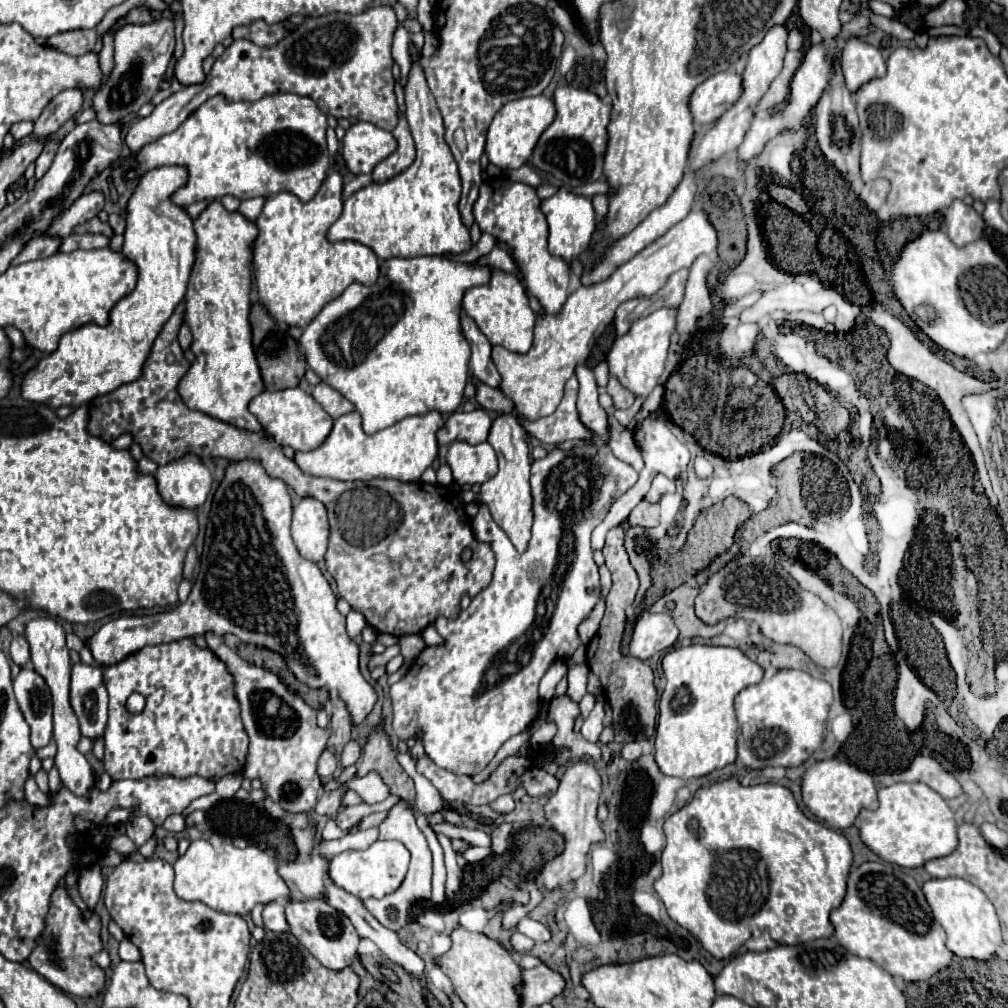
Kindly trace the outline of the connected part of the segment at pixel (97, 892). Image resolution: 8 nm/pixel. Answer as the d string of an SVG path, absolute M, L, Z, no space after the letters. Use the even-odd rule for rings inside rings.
M99 864L81 868L81 872L79 872L79 894L89 908L95 908L95 904L101 896L101 888L103 888L103 876L101 876Z

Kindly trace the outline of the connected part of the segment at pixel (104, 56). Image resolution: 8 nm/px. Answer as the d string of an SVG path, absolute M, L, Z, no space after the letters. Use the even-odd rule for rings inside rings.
M107 30L105 36L103 36L103 48L99 52L99 64L101 64L101 70L105 74L105 78L111 76L111 70L113 70L113 38L115 38L115 32L113 30Z

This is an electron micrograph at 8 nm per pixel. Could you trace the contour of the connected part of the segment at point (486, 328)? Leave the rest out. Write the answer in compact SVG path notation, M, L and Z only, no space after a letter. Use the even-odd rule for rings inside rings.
M491 268L491 278L487 284L473 286L465 292L463 310L477 322L479 330L489 338L491 344L505 346L511 352L527 352L531 348L535 312L531 310L525 288L515 274Z

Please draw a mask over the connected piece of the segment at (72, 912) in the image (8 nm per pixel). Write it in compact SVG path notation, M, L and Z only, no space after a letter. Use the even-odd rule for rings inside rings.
M57 886L51 894L51 906L45 916L45 928L37 938L35 950L29 954L29 966L47 978L53 986L61 988L71 996L95 998L105 988L105 972L91 958L103 950L101 942L101 918L91 912L89 918L69 898L65 886Z

